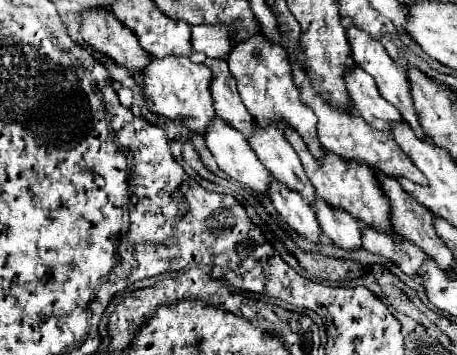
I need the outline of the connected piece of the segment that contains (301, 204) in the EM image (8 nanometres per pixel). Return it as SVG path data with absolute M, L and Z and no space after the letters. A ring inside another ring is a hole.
M273 181L273 189L269 189L269 199L273 201L275 211L279 217L301 237L321 243L321 227L317 223L317 217L297 193L285 189L285 185L277 185Z

